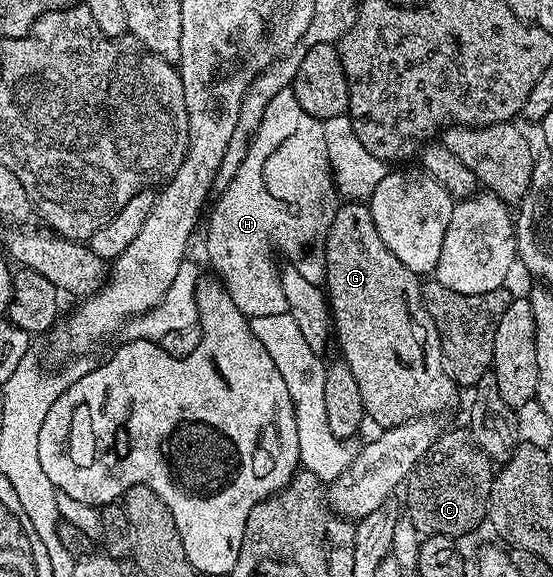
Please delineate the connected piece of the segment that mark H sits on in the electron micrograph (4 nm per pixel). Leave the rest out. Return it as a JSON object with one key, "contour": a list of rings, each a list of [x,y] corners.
{"contour":[[[293,88],[280,91],[280,95],[276,95],[276,99],[268,103],[264,117],[260,119],[260,127],[250,138],[248,155],[244,155],[240,171],[236,171],[232,183],[221,190],[223,193],[219,195],[218,202],[210,213],[206,249],[210,252],[211,263],[214,264],[213,272],[232,303],[236,303],[236,307],[247,319],[287,312],[280,273],[276,265],[274,269],[274,261],[270,258],[270,241],[280,252],[287,253],[291,262],[298,263],[309,251],[310,245],[317,241],[319,244],[326,230],[330,228],[339,195],[334,188],[327,151],[322,122],[308,115],[308,111],[304,111],[300,103],[296,103]]]}

